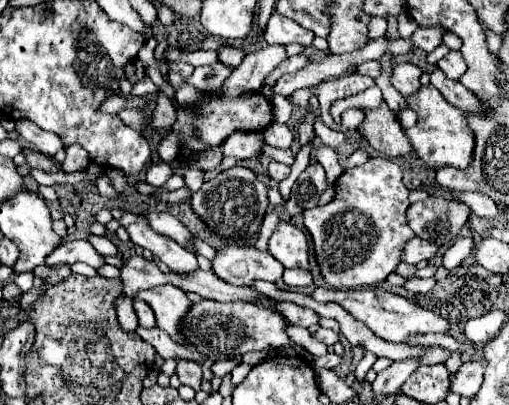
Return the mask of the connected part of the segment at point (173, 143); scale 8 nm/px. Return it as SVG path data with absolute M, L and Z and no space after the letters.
M175 133L167 135L167 137L161 141L161 145L159 145L159 149L157 149L157 155L159 155L163 161L167 161L167 163L171 163L171 161L177 159L177 155L179 155L179 139L177 139Z

